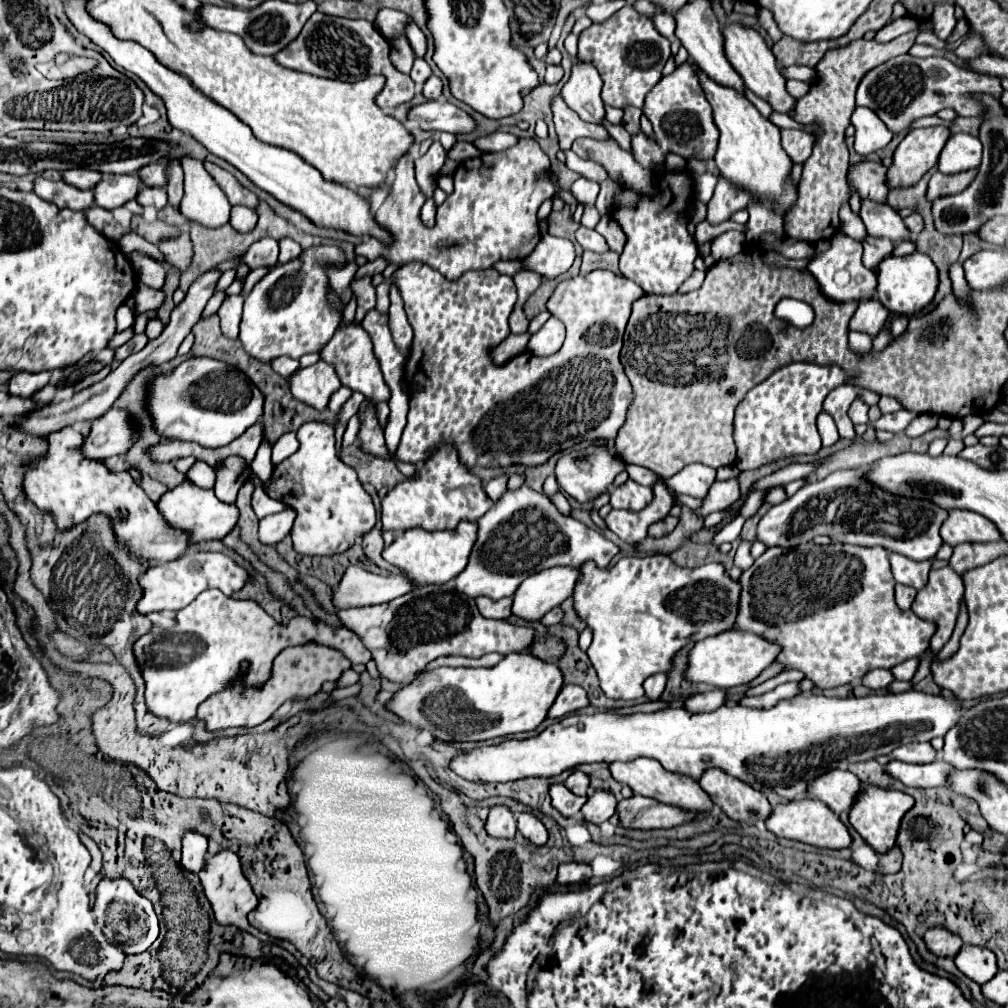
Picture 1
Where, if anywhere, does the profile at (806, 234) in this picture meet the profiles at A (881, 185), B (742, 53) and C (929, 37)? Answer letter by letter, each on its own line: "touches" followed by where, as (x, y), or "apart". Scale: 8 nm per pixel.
A: touches (847, 172)
B: touches (792, 107)
C: touches (920, 31)

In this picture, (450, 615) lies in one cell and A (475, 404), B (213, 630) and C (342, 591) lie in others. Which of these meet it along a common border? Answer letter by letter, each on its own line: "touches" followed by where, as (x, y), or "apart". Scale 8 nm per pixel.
A: apart
B: touches (360, 638)
C: touches (380, 603)

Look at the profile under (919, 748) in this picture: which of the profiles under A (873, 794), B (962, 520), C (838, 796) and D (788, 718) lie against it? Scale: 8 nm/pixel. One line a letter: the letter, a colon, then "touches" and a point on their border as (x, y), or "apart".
A: apart
B: apart
C: apart
D: touches (909, 743)

